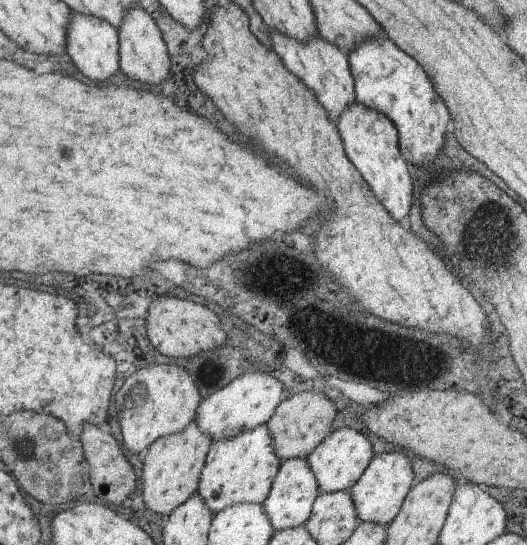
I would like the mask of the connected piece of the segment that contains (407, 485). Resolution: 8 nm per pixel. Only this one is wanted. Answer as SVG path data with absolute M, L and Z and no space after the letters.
M391 451L378 454L363 478L351 489L363 523L391 524L403 509L404 500L413 488L412 483L414 483L414 471L410 466L410 459L404 453Z

